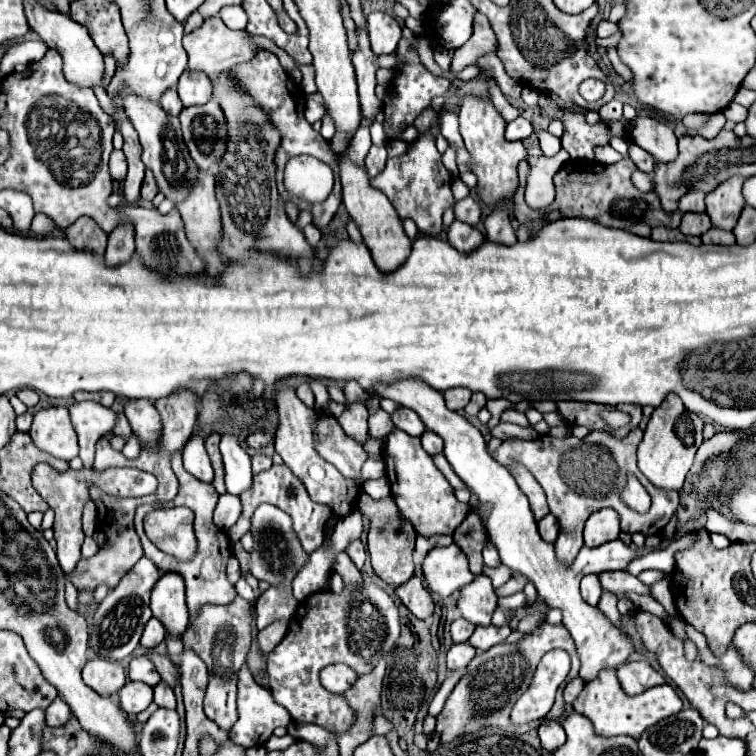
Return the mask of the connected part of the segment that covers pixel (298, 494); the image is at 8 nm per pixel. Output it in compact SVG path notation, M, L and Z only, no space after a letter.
M272 465L268 471L262 471L258 475L254 475L254 481L252 481L252 487L246 489L242 495L240 495L240 501L242 501L242 515L240 519L236 521L236 525L228 531L228 537L232 541L238 541L242 539L246 533L248 533L248 527L252 523L252 511L256 511L256 507L260 503L272 503L272 505L278 505L280 509L284 509L286 513L290 513L292 517L292 527L304 547L306 553L312 553L316 547L320 547L320 543L324 541L324 527L326 527L326 521L330 519L332 511L322 505L322 503L314 503L304 487L304 483L292 473L288 471L286 465Z

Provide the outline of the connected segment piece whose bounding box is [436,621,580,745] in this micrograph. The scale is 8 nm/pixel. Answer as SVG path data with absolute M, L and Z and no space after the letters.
M542 621L532 633L528 633L524 639L520 639L514 645L504 645L504 647L490 647L488 651L476 655L472 659L472 663L466 669L466 675L460 679L460 683L454 687L454 691L450 693L442 713L436 717L436 733L440 735L440 743L452 743L454 739L458 739L460 735L472 733L472 731L480 731L484 727L500 727L504 733L508 735L520 735L530 731L532 727L516 727L510 721L510 711L512 705L516 703L516 699L526 691L528 683L532 681L534 669L540 663L540 659L552 651L552 649L564 649L570 659L572 659L572 669L568 673L568 679L562 683L558 695L556 695L556 703L548 713L548 719L560 719L564 715L564 697L562 697L562 689L568 681L572 681L578 675L580 669L580 657L576 653L576 645L572 643L572 637L568 635L566 627L560 625L548 625L546 621Z

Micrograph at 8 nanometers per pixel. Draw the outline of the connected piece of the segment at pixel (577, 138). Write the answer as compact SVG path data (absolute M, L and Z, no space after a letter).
M540 95L540 107L544 115L556 115L564 121L562 147L570 153L570 159L594 159L594 149L602 147L610 139L610 121L600 121L598 125L588 125L582 113L558 111L556 103L546 95Z

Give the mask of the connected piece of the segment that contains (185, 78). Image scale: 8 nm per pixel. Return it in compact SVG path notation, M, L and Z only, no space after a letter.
M186 69L178 81L178 95L184 107L190 105L204 105L212 95L212 83L204 71L190 71Z

